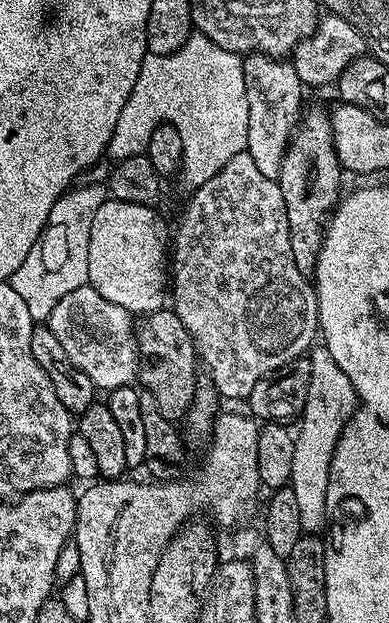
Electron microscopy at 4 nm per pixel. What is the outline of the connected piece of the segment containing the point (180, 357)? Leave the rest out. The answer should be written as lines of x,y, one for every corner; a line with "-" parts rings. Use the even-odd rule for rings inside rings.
162,308
153,314
144,315
136,323
135,333
140,385
149,390
151,396
155,396
159,412
163,412
167,420
176,423
180,418
184,419
191,408
199,377
199,359
197,347
193,345
193,337
172,308

